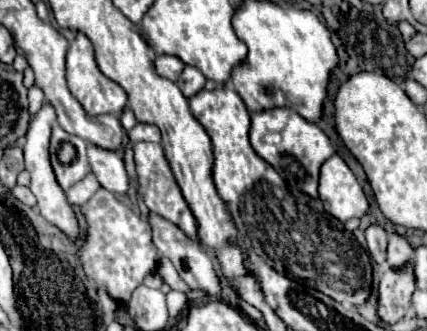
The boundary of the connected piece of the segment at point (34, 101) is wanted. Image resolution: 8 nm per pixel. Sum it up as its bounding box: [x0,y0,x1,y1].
[29,86,43,116]

